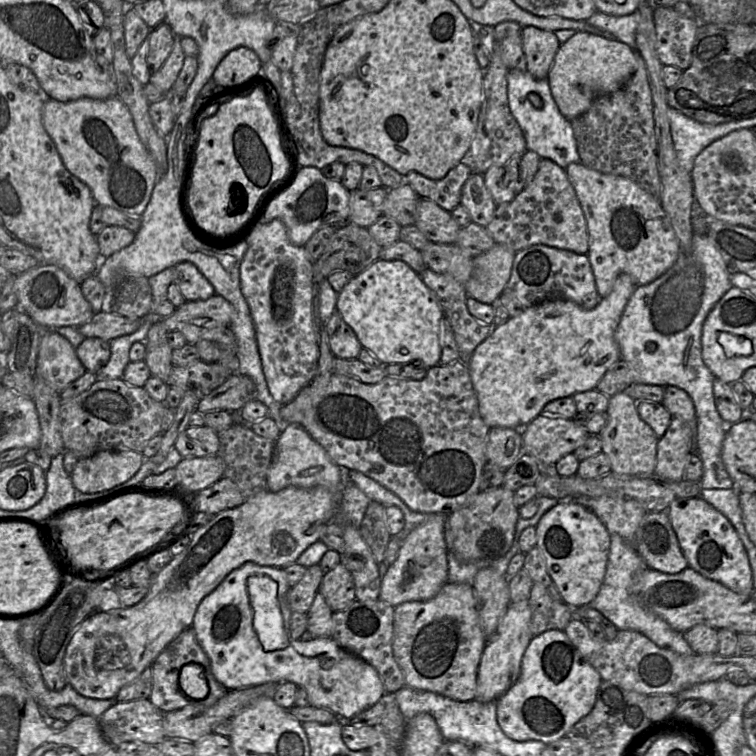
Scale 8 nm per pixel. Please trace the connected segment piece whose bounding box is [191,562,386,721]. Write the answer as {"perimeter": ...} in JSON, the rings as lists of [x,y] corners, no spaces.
{"perimeter":[[[248,562],[229,573],[220,583],[220,585],[201,601],[194,615],[191,628],[195,631],[197,640],[210,661],[211,673],[214,678],[228,691],[262,684],[280,684],[282,682],[292,682],[305,689],[308,695],[309,703],[312,706],[331,711],[344,721],[353,720],[359,713],[375,705],[382,698],[382,696],[386,694],[382,680],[372,665],[342,648],[333,638],[315,637],[310,641],[302,641],[300,639],[292,638],[290,628],[291,611],[287,604],[287,593],[289,589],[290,586],[287,581],[287,575],[281,567],[261,566]]]}

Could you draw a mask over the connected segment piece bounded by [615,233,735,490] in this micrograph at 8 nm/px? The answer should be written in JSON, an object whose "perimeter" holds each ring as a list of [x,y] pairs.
{"perimeter":[[[694,233],[690,247],[682,250],[678,260],[669,270],[653,282],[635,287],[615,332],[620,357],[633,371],[634,383],[675,386],[687,392],[691,397],[697,419],[695,452],[703,463],[703,476],[700,480],[702,489],[735,488],[722,460],[722,445],[728,424],[723,421],[716,409],[713,396],[715,377],[703,361],[701,344],[702,328],[708,314],[733,286],[731,275],[732,273],[710,235]]]}

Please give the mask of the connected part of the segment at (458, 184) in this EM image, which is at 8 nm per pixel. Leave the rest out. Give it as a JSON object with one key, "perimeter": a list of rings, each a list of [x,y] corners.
{"perimeter":[[[458,163],[442,179],[431,179],[417,172],[410,172],[407,183],[421,198],[427,198],[451,212],[461,203],[462,188],[472,170],[467,164]]]}

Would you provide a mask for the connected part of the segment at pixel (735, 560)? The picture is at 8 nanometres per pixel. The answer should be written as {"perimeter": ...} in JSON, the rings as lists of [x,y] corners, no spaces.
{"perimeter":[[[694,497],[673,501],[667,513],[688,568],[738,594],[752,594],[755,588],[746,549],[731,522],[721,512],[701,497]]]}

